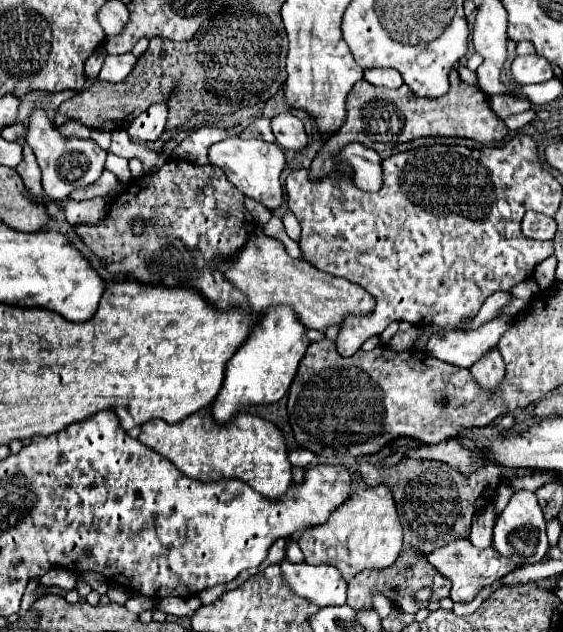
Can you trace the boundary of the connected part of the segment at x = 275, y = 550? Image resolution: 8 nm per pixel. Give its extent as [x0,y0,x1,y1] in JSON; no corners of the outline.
[259,538,289,572]

